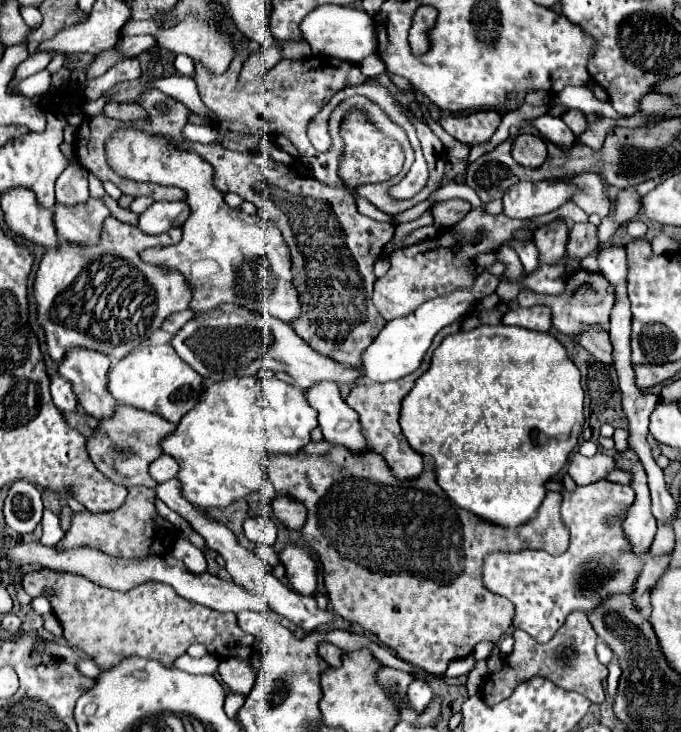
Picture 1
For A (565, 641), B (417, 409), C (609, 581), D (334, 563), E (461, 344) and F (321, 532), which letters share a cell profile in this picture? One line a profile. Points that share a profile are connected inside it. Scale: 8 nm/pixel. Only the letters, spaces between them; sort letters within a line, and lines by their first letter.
A
B E
C
D F

